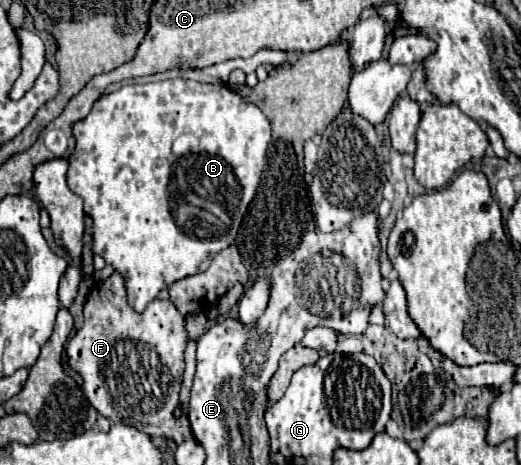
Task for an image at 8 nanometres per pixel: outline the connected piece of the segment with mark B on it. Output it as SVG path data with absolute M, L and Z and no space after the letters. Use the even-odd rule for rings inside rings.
M164 79L164 81L122 85L118 91L102 95L100 99L96 99L92 111L84 119L74 123L74 139L76 139L76 147L68 157L68 173L66 173L68 187L84 199L84 211L94 219L94 253L104 257L104 261L124 277L126 289L128 289L128 303L134 311L142 313L146 305L152 299L156 299L164 287L172 285L178 279L204 271L216 253L220 253L222 249L234 243L242 217L258 189L258 183L266 165L266 151L270 143L270 121L256 105L242 101L242 97L236 91L228 89L226 85L210 85L210 83L184 81L184 79ZM184 135L190 137L190 141L194 143L186 143L182 149L182 155L178 155L174 153L174 145Z

